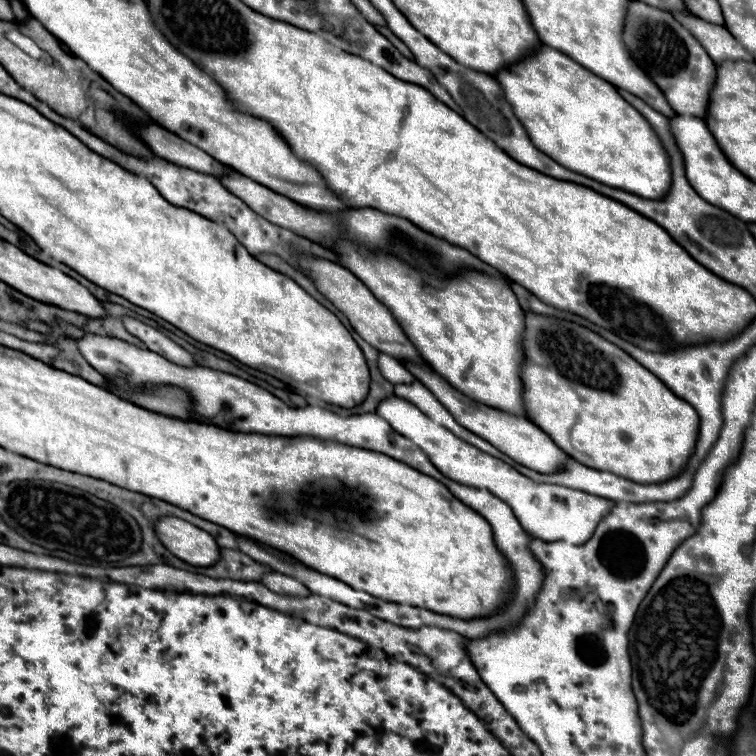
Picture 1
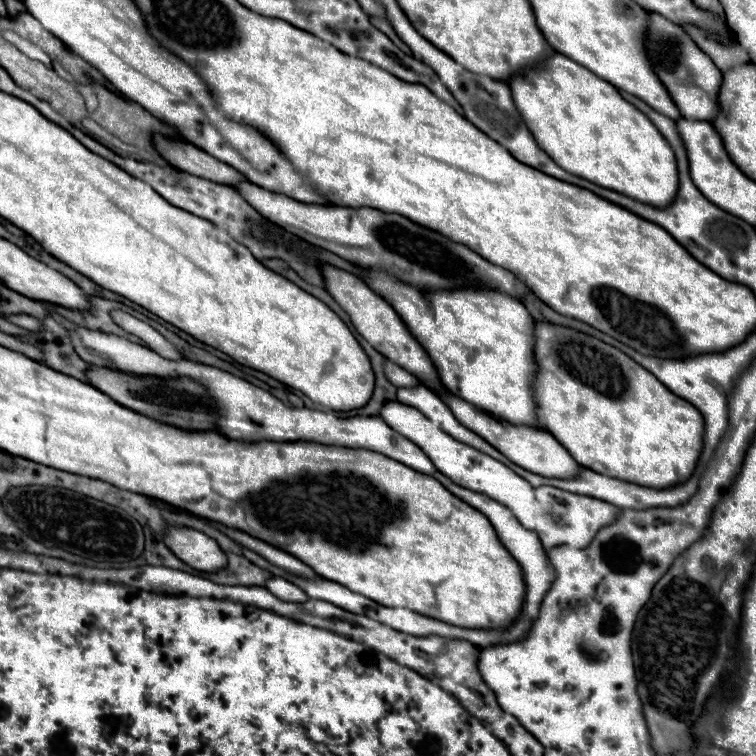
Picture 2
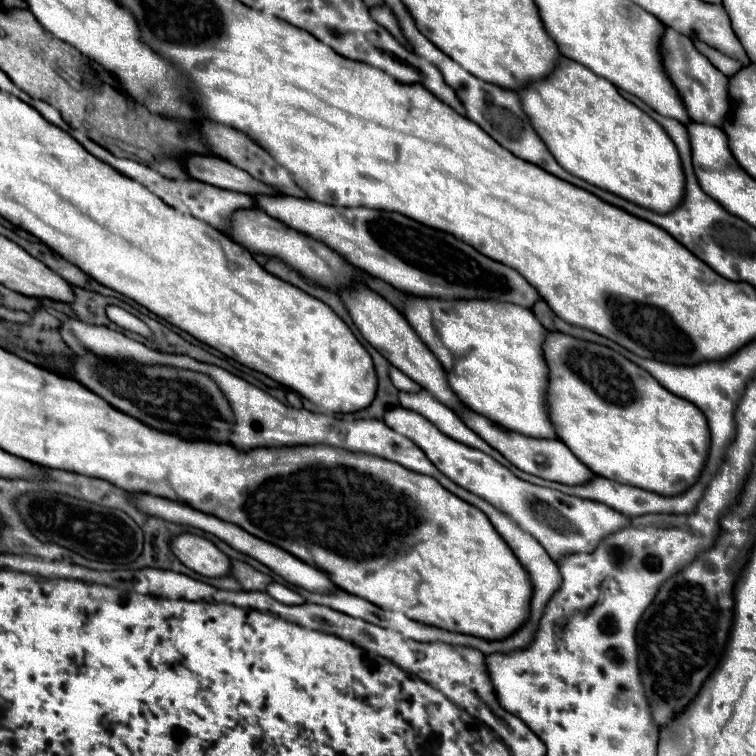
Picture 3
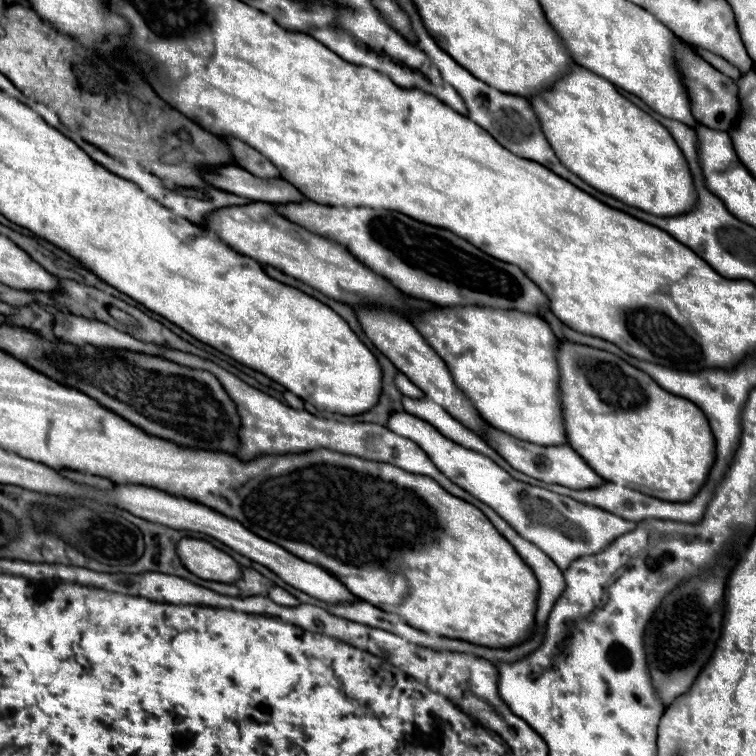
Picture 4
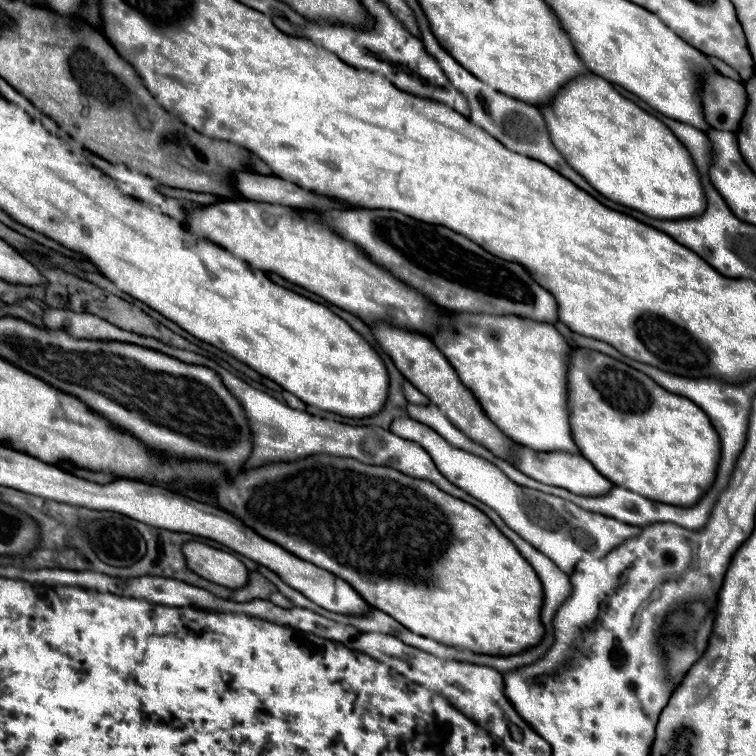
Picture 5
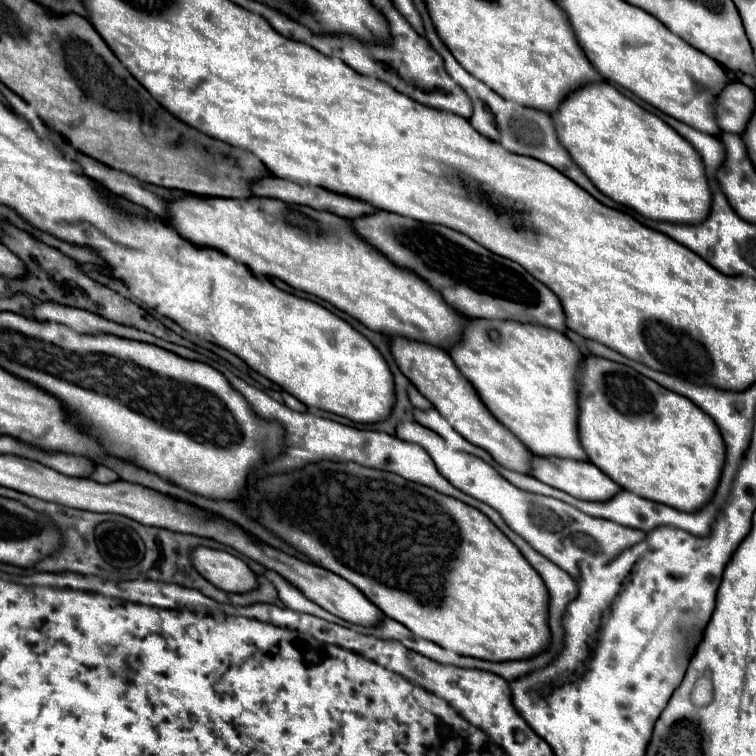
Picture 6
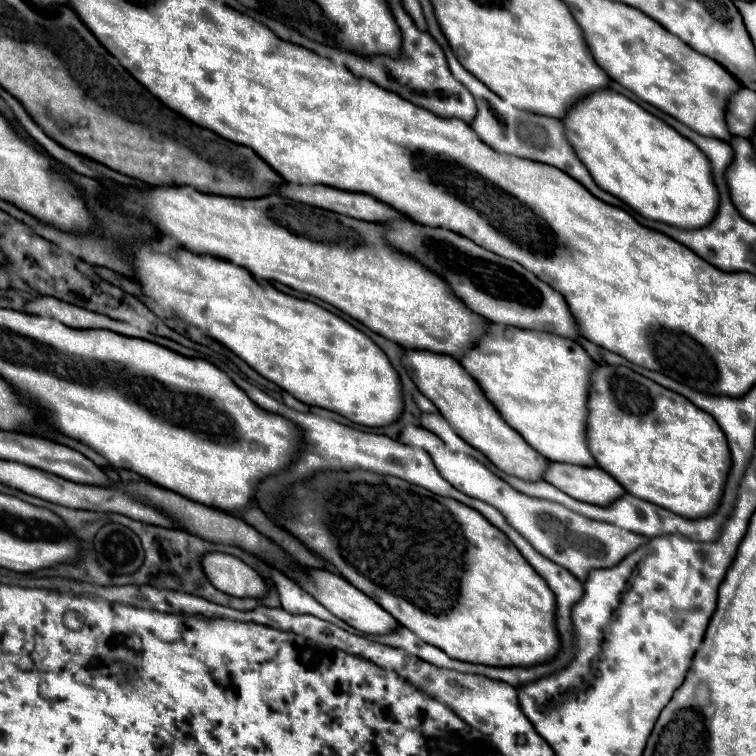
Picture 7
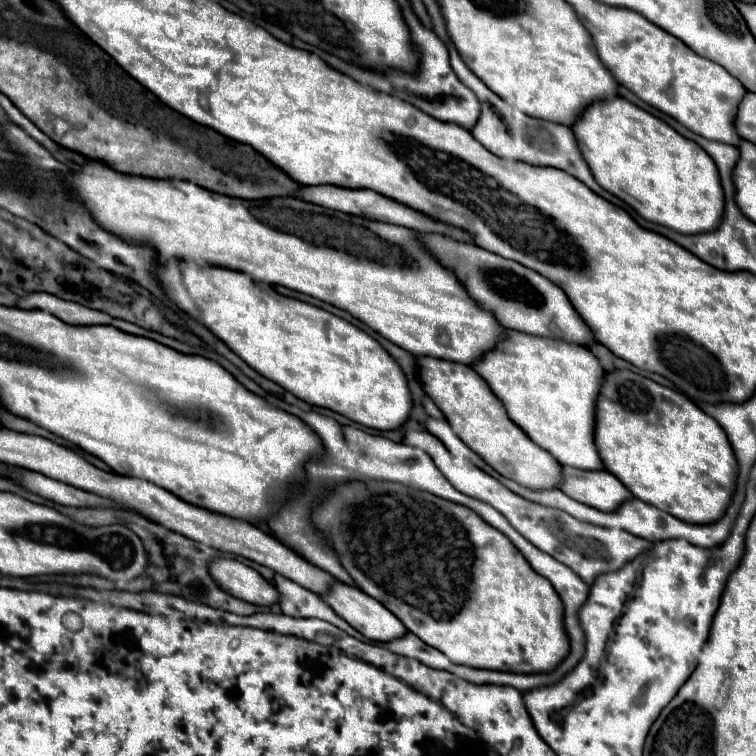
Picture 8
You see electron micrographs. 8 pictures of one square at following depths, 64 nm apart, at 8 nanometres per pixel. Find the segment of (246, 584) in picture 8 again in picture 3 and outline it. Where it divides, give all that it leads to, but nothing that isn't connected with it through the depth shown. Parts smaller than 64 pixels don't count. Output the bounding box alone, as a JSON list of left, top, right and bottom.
[170,534,230,576]

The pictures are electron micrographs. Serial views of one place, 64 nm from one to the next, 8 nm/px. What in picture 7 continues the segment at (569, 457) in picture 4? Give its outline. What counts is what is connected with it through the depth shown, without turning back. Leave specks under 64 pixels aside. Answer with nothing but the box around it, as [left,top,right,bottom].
[544,462,626,504]

